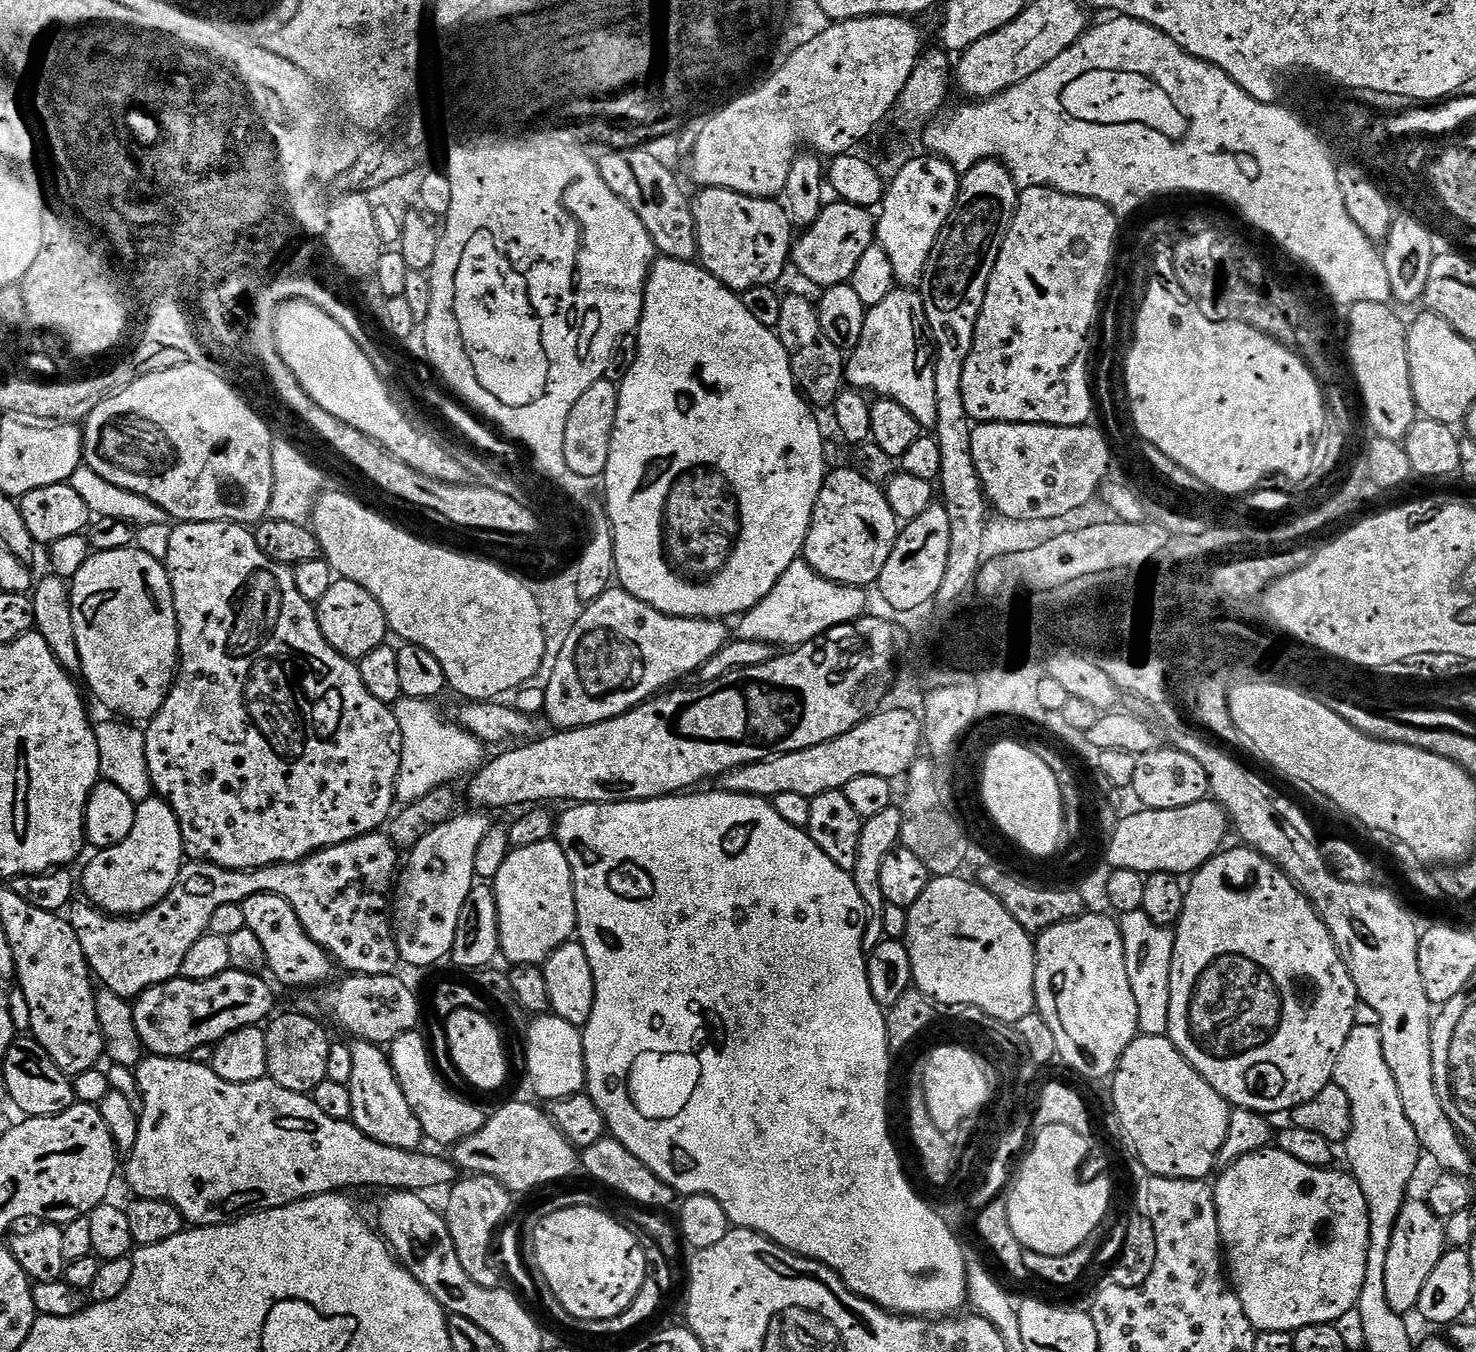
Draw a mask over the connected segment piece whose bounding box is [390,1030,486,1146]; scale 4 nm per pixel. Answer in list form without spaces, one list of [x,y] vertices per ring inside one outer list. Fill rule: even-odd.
[[[420,1030],[403,1032],[399,1038],[393,1040],[390,1045],[390,1059],[394,1074],[406,1094],[406,1102],[410,1102],[418,1122],[422,1122],[422,1130],[429,1141],[455,1146],[460,1141],[470,1138],[478,1130],[482,1130],[486,1112],[478,1105],[455,1096],[436,1077],[436,1072],[432,1069],[432,1060],[428,1057],[428,1044]]]

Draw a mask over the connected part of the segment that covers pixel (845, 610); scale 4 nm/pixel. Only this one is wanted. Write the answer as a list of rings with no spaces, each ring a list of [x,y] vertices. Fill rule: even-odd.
[[[807,560],[793,562],[790,570],[766,594],[766,598],[739,617],[741,640],[757,640],[763,644],[775,644],[791,650],[801,644],[827,637],[838,626],[851,624],[869,611],[868,595],[863,588],[851,588],[836,584],[817,572]]]

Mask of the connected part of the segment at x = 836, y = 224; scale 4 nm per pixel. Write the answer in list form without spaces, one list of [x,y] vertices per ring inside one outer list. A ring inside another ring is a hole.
[[[835,203],[824,206],[820,217],[794,244],[794,268],[796,264],[797,270],[806,279],[820,284],[821,289],[849,283],[855,277],[862,254],[866,254],[876,234],[876,220],[869,209],[860,208],[857,204]]]

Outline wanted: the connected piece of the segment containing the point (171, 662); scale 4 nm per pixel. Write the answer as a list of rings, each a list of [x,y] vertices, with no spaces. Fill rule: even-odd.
[[[133,546],[122,550],[110,550],[109,552],[98,552],[89,555],[88,561],[82,566],[82,570],[78,570],[78,574],[71,577],[70,580],[72,613],[74,614],[74,638],[78,638],[79,671],[84,672],[85,681],[83,680],[83,683],[86,688],[86,683],[88,683],[89,689],[87,688],[87,691],[89,693],[92,691],[112,711],[109,713],[115,714],[128,722],[147,722],[156,717],[158,710],[162,710],[162,706],[166,702],[168,691],[172,689],[180,663],[180,627],[178,626],[178,614],[174,610],[174,594],[170,586],[168,569],[161,561],[159,564],[150,553],[139,552],[138,549],[139,547]]]

